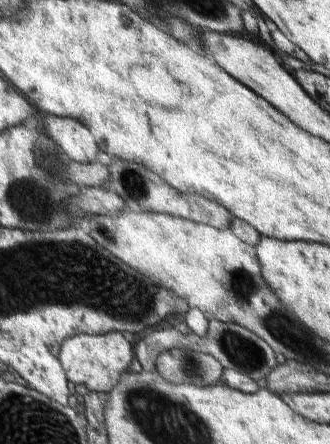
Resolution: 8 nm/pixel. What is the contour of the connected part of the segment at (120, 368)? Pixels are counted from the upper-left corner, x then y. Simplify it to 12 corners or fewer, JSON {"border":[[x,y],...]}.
{"border":[[120,332],[62,340],[58,362],[74,386],[106,394],[128,370]]}

